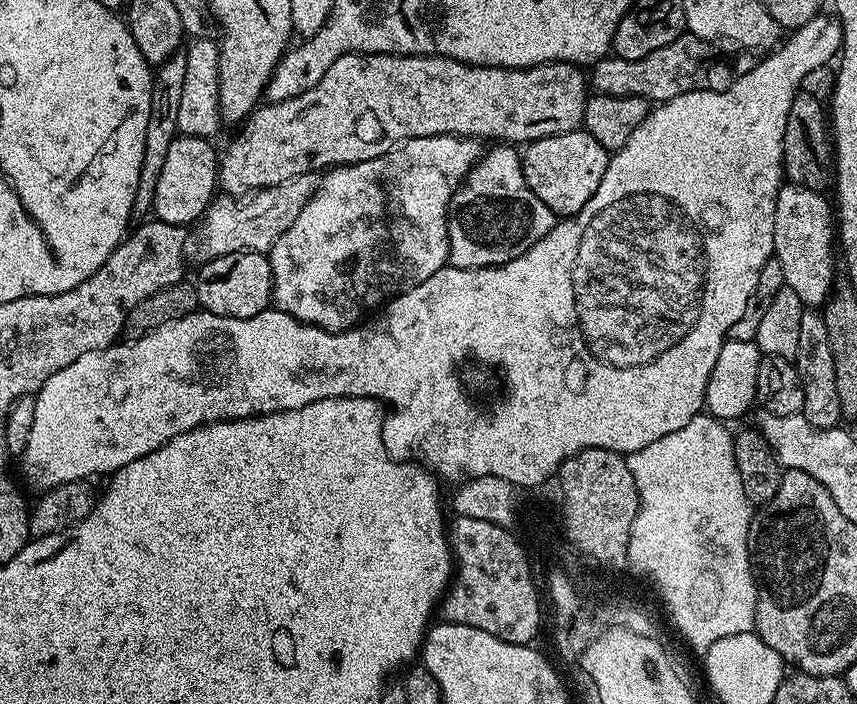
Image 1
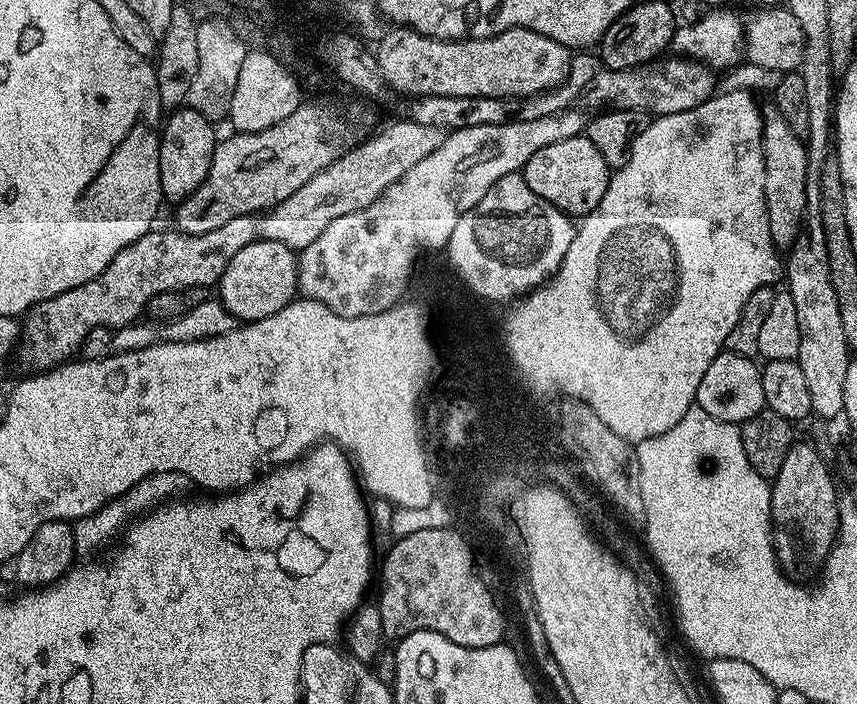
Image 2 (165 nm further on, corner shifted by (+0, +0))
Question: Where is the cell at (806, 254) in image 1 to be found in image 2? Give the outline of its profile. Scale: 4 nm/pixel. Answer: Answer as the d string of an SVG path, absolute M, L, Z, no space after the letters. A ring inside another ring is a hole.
M774 106L765 107L762 115L764 118L762 154L766 168L766 218L770 218L770 238L777 249L788 250L800 237L800 230L804 227L804 218L808 211L806 202L808 159L804 149L805 141L801 133L790 130L790 126Z

